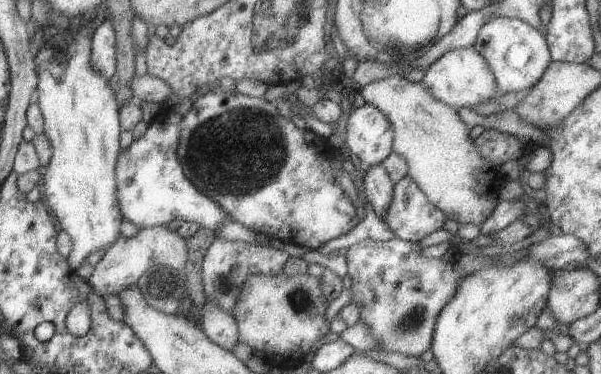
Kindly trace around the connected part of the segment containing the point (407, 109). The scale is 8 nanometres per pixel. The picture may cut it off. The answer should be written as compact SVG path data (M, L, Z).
M399 74L365 84L360 90L365 103L373 104L389 121L393 130L392 152L400 155L408 170L406 175L417 184L434 206L437 206L447 218L460 223L481 225L489 217L495 205L500 201L497 192L504 181L498 168L491 167L483 159L473 145L473 139L468 135L467 125L459 120L456 109L435 99L420 82L411 82Z

